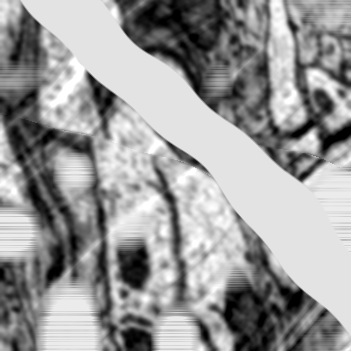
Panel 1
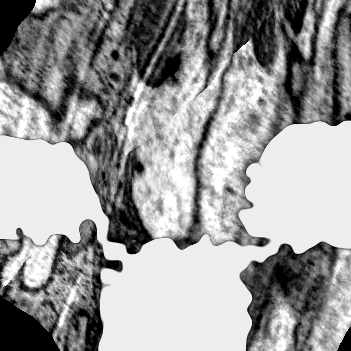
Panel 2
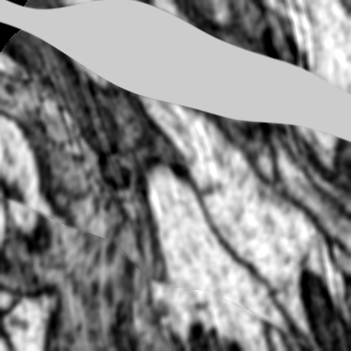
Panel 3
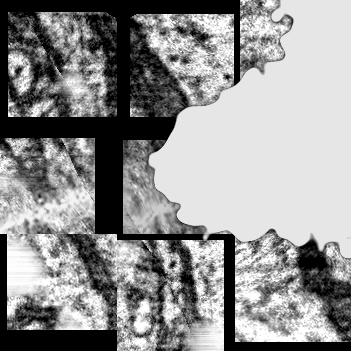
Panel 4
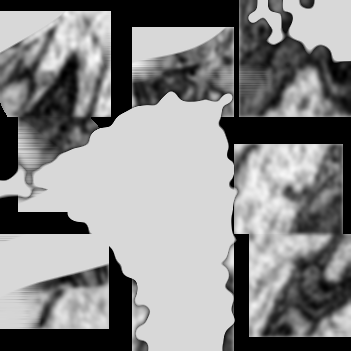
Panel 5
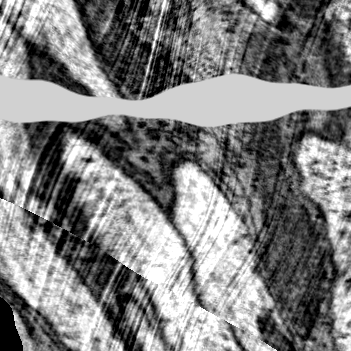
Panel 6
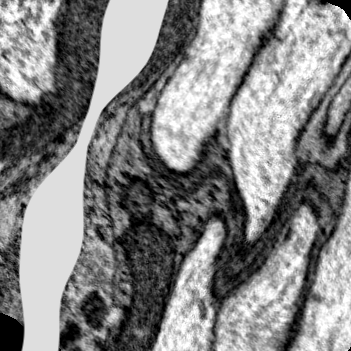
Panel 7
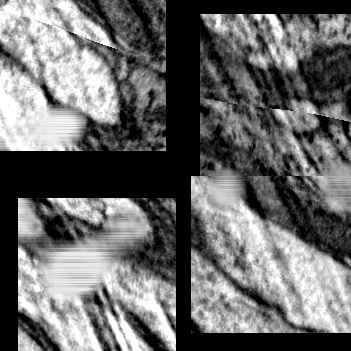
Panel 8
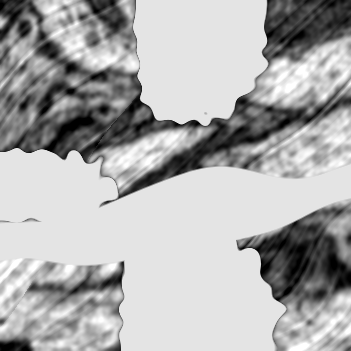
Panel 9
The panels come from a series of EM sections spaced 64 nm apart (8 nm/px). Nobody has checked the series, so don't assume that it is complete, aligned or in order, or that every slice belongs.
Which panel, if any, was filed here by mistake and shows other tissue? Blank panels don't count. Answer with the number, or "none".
4

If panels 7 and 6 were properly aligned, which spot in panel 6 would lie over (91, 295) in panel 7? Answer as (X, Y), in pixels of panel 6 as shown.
(150, 10)

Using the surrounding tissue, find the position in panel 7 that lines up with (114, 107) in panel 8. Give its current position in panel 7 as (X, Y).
(167, 133)

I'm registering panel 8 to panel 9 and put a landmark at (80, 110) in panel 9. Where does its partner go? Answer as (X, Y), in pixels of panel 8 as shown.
(275, 162)

